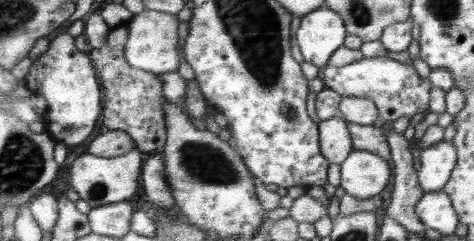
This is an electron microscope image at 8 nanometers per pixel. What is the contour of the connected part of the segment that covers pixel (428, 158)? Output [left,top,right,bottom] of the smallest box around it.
[418,141,457,194]

